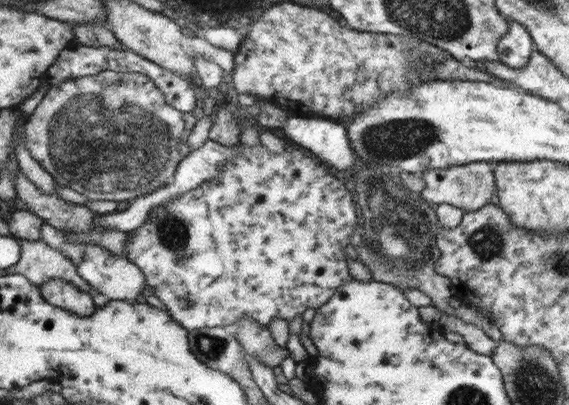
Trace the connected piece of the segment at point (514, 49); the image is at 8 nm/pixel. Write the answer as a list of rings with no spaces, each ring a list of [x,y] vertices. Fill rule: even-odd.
[[[512,19],[508,20],[508,23],[510,30],[498,41],[497,52],[500,53],[500,60],[504,64],[522,68],[526,66],[536,46],[524,26]]]

